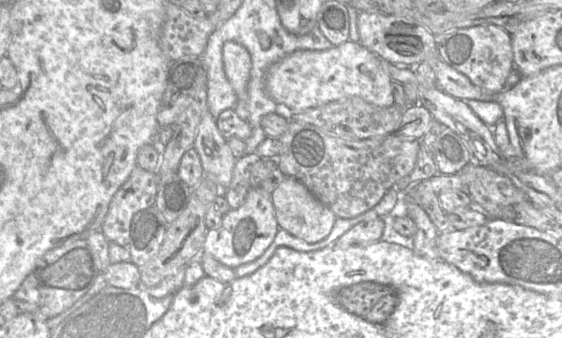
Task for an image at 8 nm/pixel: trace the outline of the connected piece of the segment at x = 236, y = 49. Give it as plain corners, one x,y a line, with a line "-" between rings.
227,41
222,48
223,68
237,97
234,111
242,120
247,121
248,111
248,83
252,67
251,56
241,44

